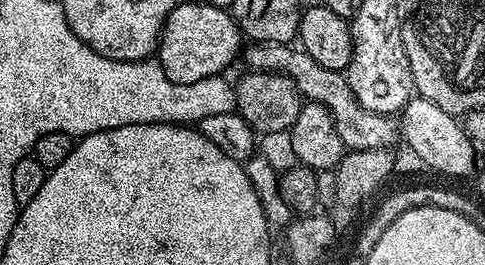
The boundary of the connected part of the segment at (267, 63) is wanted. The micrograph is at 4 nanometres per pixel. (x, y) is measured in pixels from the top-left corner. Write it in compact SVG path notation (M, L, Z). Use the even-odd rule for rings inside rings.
M251 42L249 46L246 51L245 66L252 71L276 71L286 75L296 85L303 100L319 103L328 108L342 138L343 148L351 151L390 149L394 147L394 142L399 142L399 120L388 115L372 113L360 106L355 101L343 72L324 69L324 65L319 65L313 57L308 57L306 51L290 43Z

